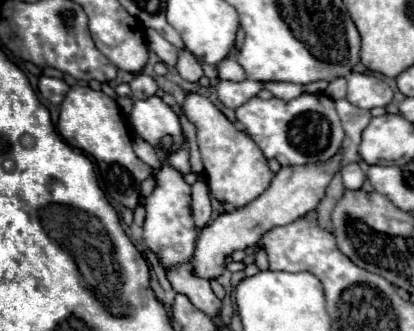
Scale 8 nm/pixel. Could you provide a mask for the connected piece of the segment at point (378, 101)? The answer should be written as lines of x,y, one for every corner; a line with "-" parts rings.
352,72
348,78
346,100
358,108
370,110
376,106
386,106
392,100
390,86
372,74

